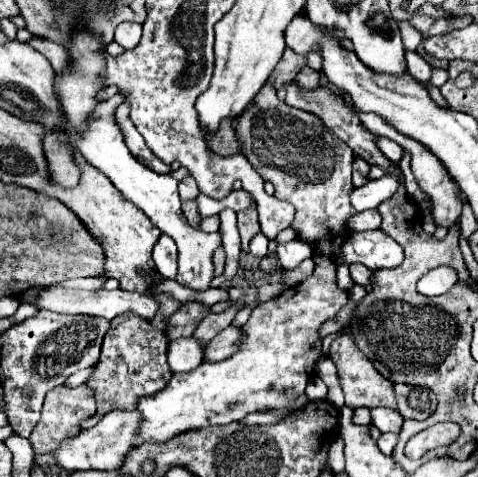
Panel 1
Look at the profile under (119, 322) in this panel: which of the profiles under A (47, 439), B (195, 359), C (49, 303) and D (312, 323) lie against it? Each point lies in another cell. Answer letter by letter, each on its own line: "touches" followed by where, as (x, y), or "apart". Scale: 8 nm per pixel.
A: touches (94, 397)
B: touches (167, 360)
C: touches (139, 316)
D: touches (155, 392)

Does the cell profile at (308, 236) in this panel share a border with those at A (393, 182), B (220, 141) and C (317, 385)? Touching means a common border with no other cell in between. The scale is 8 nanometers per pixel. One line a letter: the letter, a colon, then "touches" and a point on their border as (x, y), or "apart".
A: touches (351, 201)
B: touches (236, 137)
C: apart

